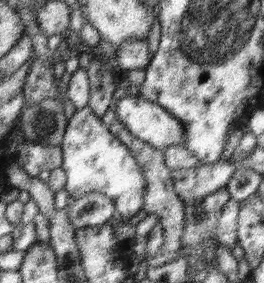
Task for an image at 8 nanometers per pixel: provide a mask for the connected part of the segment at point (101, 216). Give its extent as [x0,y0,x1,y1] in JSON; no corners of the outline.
[67,191,115,229]

